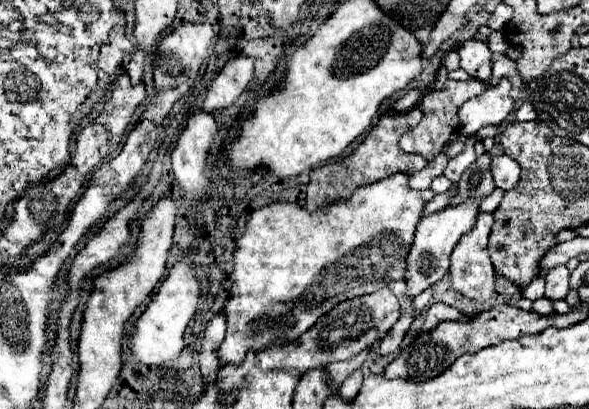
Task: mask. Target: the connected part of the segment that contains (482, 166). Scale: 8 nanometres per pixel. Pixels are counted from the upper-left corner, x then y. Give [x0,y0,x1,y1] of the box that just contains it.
[449,153,495,203]

